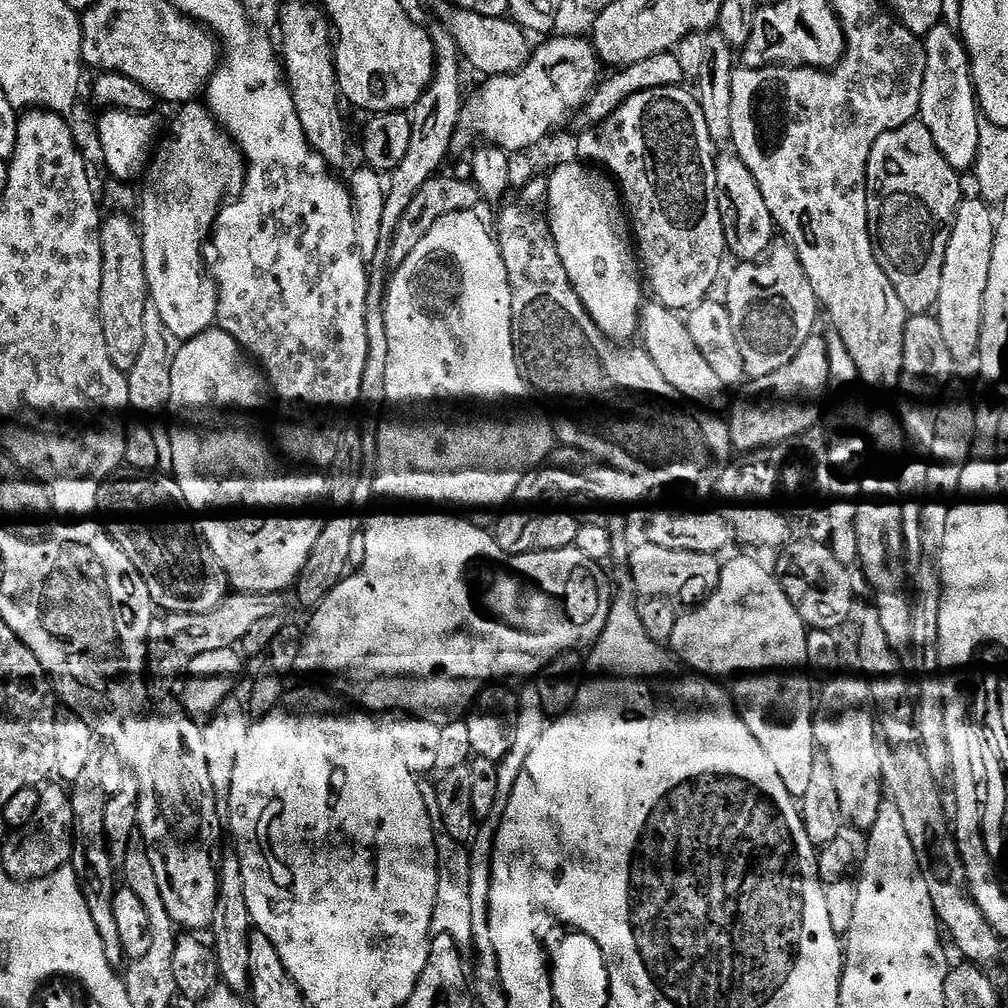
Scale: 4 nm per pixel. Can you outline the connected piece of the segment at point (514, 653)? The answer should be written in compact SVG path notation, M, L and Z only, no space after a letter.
M380 512L377 516L370 517L363 525L362 535L366 540L366 562L362 563L360 569L346 575L340 584L334 586L311 613L312 621L309 622L308 628L306 624L302 650L298 650L295 671L305 672L308 676L321 676L333 693L339 694L345 701L353 700L356 703L353 705L372 714L399 710L413 717L463 717L476 703L476 697L493 682L512 682L508 680L514 679L515 676L539 677L548 665L564 652L584 650L595 644L606 626L606 618L612 609L614 592L608 589L607 582L600 577L601 569L588 561L585 555L580 554L575 546L557 552L537 550L529 552L526 556L511 557L510 562L504 563L508 565L495 564L492 560L484 560L484 534L470 523L455 520L452 516L403 516L400 512Z

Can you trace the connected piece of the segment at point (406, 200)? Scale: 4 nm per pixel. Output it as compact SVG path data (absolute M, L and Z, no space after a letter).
M436 26L431 29L432 45L434 46L434 54L436 55L436 69L432 75L430 86L422 94L422 98L418 98L418 102L410 109L412 118L412 129L410 130L410 146L406 149L406 154L402 158L402 162L398 162L398 166L390 173L386 180L386 191L384 193L384 205L380 211L380 238L381 241L391 241L394 230L398 230L398 222L402 220L402 214L406 210L406 206L410 206L410 202L414 200L414 194L418 194L418 190L422 190L422 186L433 176L441 171L440 168L447 158L448 152L453 149L452 138L456 133L456 126L460 121L460 111L466 99L466 91L460 85L460 64L462 68L462 57L458 46L454 42L454 38L448 33L447 28Z

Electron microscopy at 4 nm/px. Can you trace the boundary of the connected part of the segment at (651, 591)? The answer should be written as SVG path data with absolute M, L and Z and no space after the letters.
M644 542L641 548L633 547L626 561L632 571L631 587L644 598L671 598L677 596L684 606L696 606L708 599L720 581L721 561L708 554L690 554L662 550L660 546Z

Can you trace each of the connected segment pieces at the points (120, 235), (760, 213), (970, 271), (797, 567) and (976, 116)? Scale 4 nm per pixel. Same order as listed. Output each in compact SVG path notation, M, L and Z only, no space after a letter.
M105 215L100 225L100 245L102 246L102 294L100 295L100 321L106 334L106 350L110 350L110 362L118 370L127 373L142 350L142 318L146 314L148 283L146 266L142 254L142 238L135 219L127 220L127 215Z
M724 151L717 155L714 166L718 210L724 227L724 243L727 251L731 255L733 252L740 259L737 261L756 262L768 255L774 244L772 235L777 235L778 229L772 221L770 210L766 210L766 198L762 198L762 190L758 190L754 174L746 170L746 162L742 162L742 158L738 158L736 152Z
M961 199L956 211L956 221L952 223L949 245L946 246L946 266L942 266L942 294L938 298L934 315L936 321L942 326L942 335L946 347L950 349L953 361L968 360L980 351L980 335L982 334L982 314L984 313L984 291L990 282L990 262L994 254L996 241L997 217L992 217L993 209L987 200Z
M824 542L800 544L797 546L796 552L787 552L785 551L779 557L779 559L781 558L780 565L774 568L786 598L790 598L794 610L798 610L798 614L804 619L805 625L809 629L835 633L836 628L842 627L852 616L852 580L848 577L849 569L838 562L838 558L834 558L831 547Z
M941 22L923 37L926 50L926 78L922 82L922 102L919 119L928 127L934 138L934 146L942 150L946 162L957 172L967 173L976 162L978 154L978 130L982 113L976 98L976 86L972 83L972 66L968 50L959 33Z

